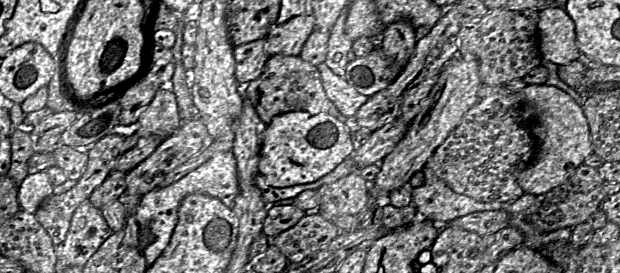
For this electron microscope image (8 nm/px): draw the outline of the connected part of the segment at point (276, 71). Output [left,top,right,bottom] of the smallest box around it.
[242,56,348,125]

